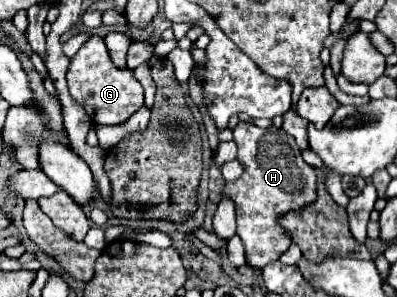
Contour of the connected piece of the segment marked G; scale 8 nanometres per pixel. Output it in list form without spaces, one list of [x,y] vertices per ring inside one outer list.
[[[90,37],[80,47],[80,51],[70,59],[66,79],[68,79],[70,95],[84,107],[84,111],[90,115],[94,123],[120,125],[144,105],[142,85],[138,83],[138,79],[130,69],[118,69],[110,61],[110,55],[108,55],[108,49],[104,47],[102,37]]]

